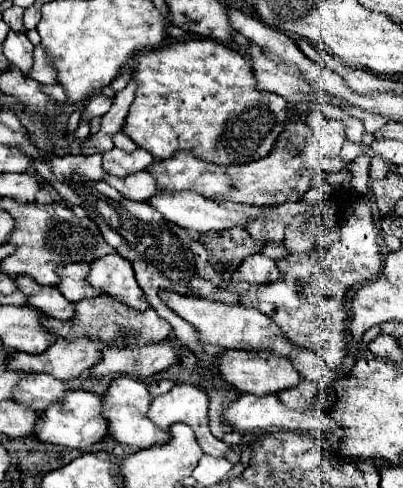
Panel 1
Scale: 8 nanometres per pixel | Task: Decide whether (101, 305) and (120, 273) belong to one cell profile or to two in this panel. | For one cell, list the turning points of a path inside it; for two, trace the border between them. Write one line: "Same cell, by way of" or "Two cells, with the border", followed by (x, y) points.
Two cells, with the border (103, 293), (125, 302), (136, 310), (144, 311), (150, 307)

